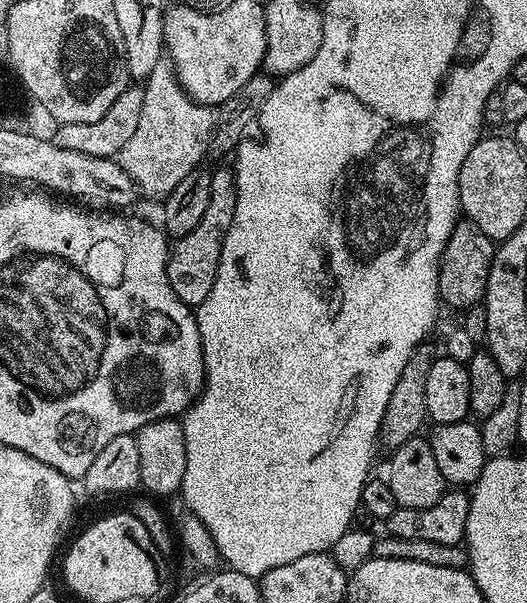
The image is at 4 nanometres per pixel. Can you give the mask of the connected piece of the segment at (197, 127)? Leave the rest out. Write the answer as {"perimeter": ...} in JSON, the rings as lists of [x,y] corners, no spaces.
{"perimeter":[[[161,60],[154,64],[154,72],[150,72],[148,78],[143,79],[144,95],[142,96],[142,113],[138,120],[138,128],[126,148],[122,148],[118,155],[118,161],[122,168],[134,180],[139,193],[148,198],[163,200],[167,198],[174,188],[178,188],[179,182],[184,177],[190,176],[201,165],[204,153],[209,153],[212,145],[212,129],[216,127],[216,116],[211,106],[204,106],[196,102],[184,91],[179,79],[176,78],[176,69],[172,67],[171,61]]]}

